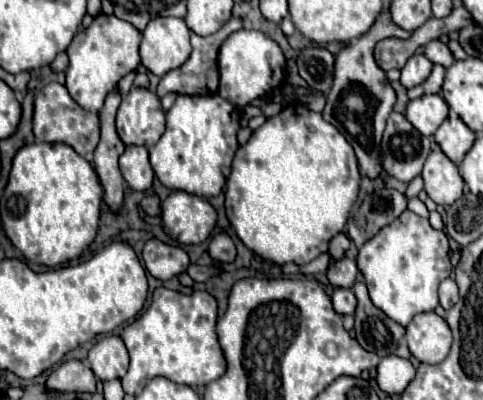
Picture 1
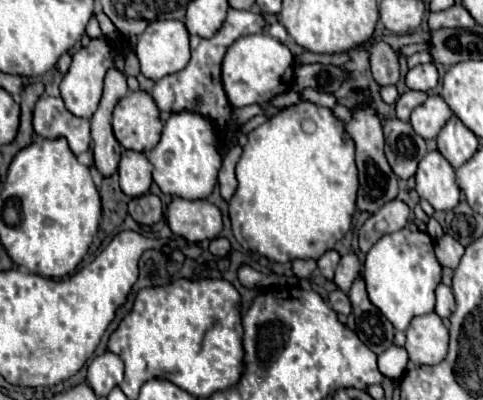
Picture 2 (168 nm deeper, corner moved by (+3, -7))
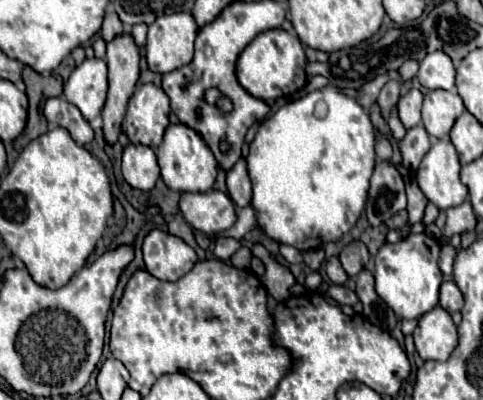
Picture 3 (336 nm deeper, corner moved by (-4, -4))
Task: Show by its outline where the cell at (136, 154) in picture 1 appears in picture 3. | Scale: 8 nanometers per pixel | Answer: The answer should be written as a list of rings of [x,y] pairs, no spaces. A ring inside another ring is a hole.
[[[130,143],[122,155],[122,175],[134,189],[150,191],[160,177],[154,151],[146,145]]]

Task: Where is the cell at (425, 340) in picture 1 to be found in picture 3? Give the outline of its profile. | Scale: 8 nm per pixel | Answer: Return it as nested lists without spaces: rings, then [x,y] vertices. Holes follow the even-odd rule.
[[[434,307],[424,313],[414,329],[414,345],[424,361],[446,361],[458,345],[458,333],[452,317],[442,307]]]

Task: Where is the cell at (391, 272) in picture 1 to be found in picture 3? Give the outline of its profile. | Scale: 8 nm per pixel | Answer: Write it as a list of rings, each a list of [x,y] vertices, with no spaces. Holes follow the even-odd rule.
[[[424,233],[408,235],[398,243],[384,243],[376,255],[376,293],[400,319],[418,319],[438,305],[442,273],[438,269],[440,243]]]

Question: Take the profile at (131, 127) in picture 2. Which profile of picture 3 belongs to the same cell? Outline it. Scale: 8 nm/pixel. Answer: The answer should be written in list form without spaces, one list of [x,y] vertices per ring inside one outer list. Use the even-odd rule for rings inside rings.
[[[146,83],[130,97],[122,129],[132,143],[142,143],[156,149],[170,123],[168,115],[170,101],[164,89]]]

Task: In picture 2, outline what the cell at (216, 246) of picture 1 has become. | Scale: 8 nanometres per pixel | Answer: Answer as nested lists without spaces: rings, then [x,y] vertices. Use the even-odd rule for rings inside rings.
[[[215,238],[215,240],[211,240],[211,244],[209,244],[209,252],[211,252],[213,256],[219,256],[219,258],[227,256],[227,254],[229,254],[229,248],[231,248],[231,244],[229,244],[227,238]]]

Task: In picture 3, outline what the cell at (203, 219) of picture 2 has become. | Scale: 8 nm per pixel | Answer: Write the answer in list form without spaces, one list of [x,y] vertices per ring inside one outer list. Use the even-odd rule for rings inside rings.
[[[222,191],[208,193],[184,193],[180,199],[180,211],[184,219],[202,233],[222,233],[236,223],[236,205]]]

